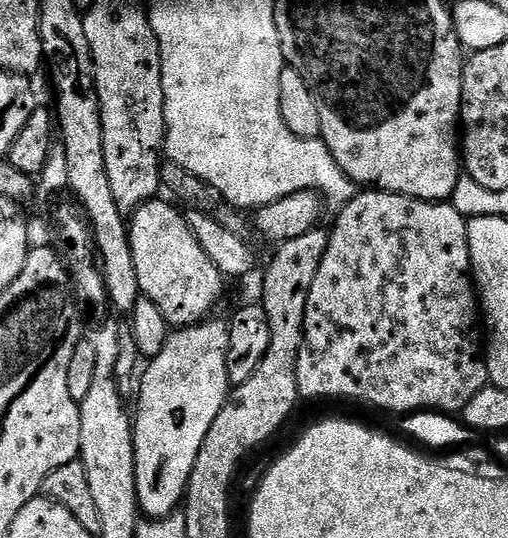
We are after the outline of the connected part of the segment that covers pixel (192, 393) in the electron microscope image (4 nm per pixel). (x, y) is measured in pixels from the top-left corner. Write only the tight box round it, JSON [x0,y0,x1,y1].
[133,318,231,520]

